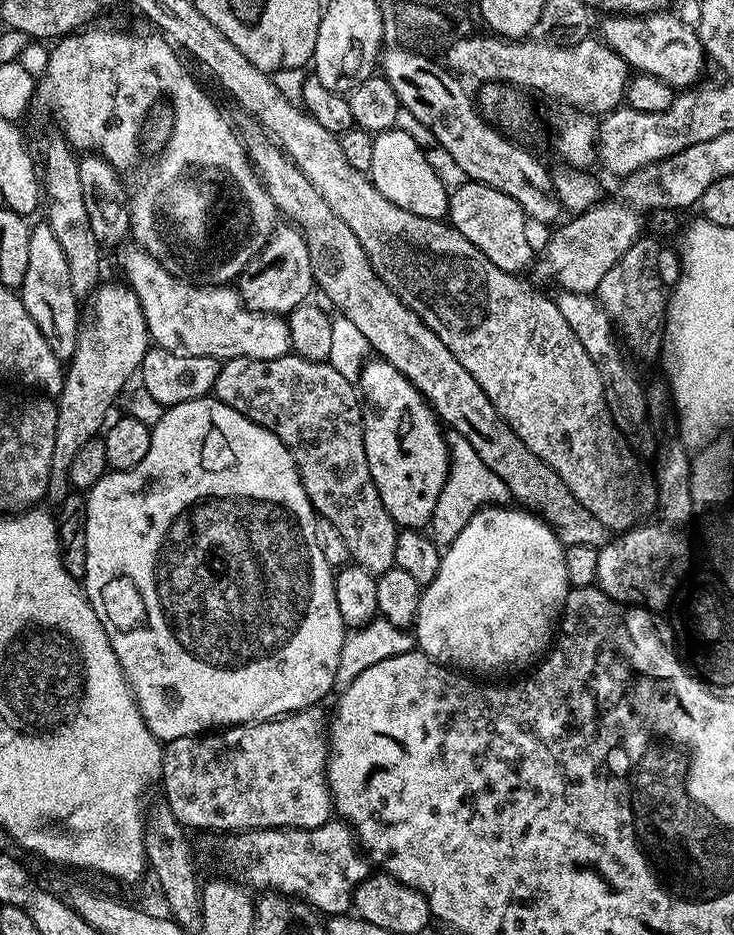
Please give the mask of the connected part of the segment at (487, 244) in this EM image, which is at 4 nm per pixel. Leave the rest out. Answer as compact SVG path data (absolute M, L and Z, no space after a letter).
M463 182L456 189L452 188L448 197L447 219L452 227L478 246L498 270L506 270L513 274L524 274L532 264L532 244L528 241L529 221L522 206L510 198L510 194L502 194L502 190L494 190L494 186L486 186L475 182Z

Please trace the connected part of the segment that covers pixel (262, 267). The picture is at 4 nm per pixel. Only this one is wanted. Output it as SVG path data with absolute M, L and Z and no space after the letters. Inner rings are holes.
M277 227L268 237L268 243L262 249L265 260L253 259L238 277L240 297L252 312L287 317L313 295L314 281L310 270L310 250L306 250L304 235L300 233L299 228L287 227Z

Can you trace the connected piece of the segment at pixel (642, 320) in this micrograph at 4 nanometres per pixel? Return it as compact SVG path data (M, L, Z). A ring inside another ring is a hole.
M649 235L635 240L630 250L610 266L606 278L600 283L598 299L612 319L623 347L633 357L655 361L664 342L664 316L668 313L670 292L667 287L664 289L664 284L675 285L680 276L680 258L675 247L667 248L663 239Z

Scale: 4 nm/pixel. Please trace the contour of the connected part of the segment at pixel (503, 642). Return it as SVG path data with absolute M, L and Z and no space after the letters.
M485 506L469 518L465 528L461 530L448 547L443 549L438 566L438 574L434 574L434 582L423 585L418 602L418 614L414 625L414 644L421 652L425 652L431 660L464 674L480 674L476 672L516 672L519 668L531 669L533 665L544 659L553 647L554 633L557 631L564 603L570 591L566 578L566 545L557 538L554 530L544 519L519 506Z

